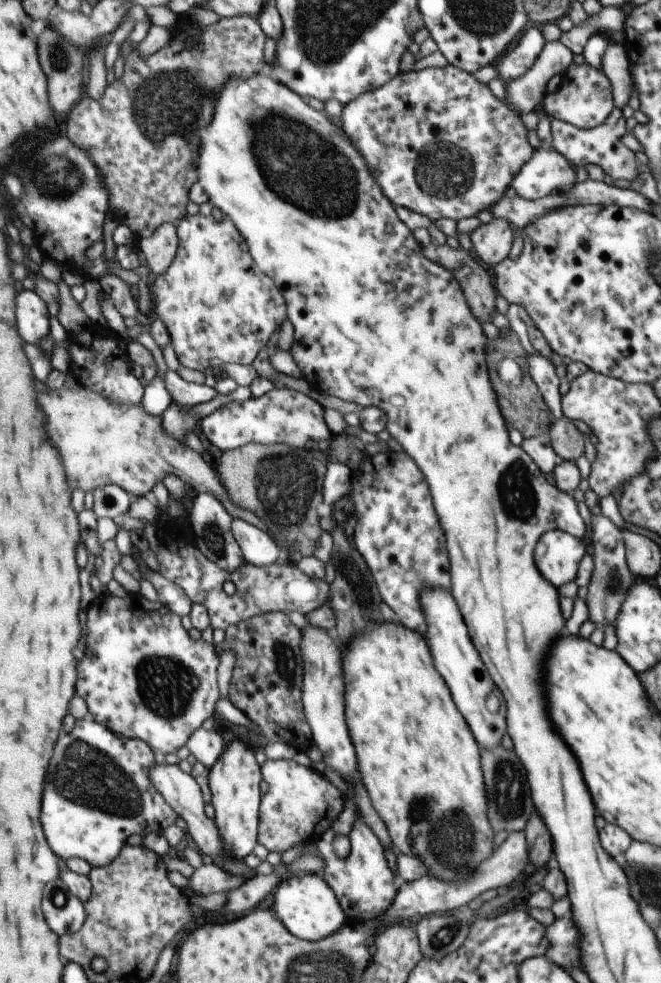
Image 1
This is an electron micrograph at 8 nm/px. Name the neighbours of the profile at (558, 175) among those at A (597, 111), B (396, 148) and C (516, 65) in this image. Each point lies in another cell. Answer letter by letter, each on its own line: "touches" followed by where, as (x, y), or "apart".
A: touches (545, 111)
B: touches (521, 167)
C: apart

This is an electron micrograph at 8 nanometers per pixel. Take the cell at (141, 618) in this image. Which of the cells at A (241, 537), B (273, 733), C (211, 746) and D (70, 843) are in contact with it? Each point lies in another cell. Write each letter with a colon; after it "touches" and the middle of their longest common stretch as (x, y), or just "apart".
A: apart
B: touches (215, 650)
C: touches (191, 735)
D: touches (123, 736)

